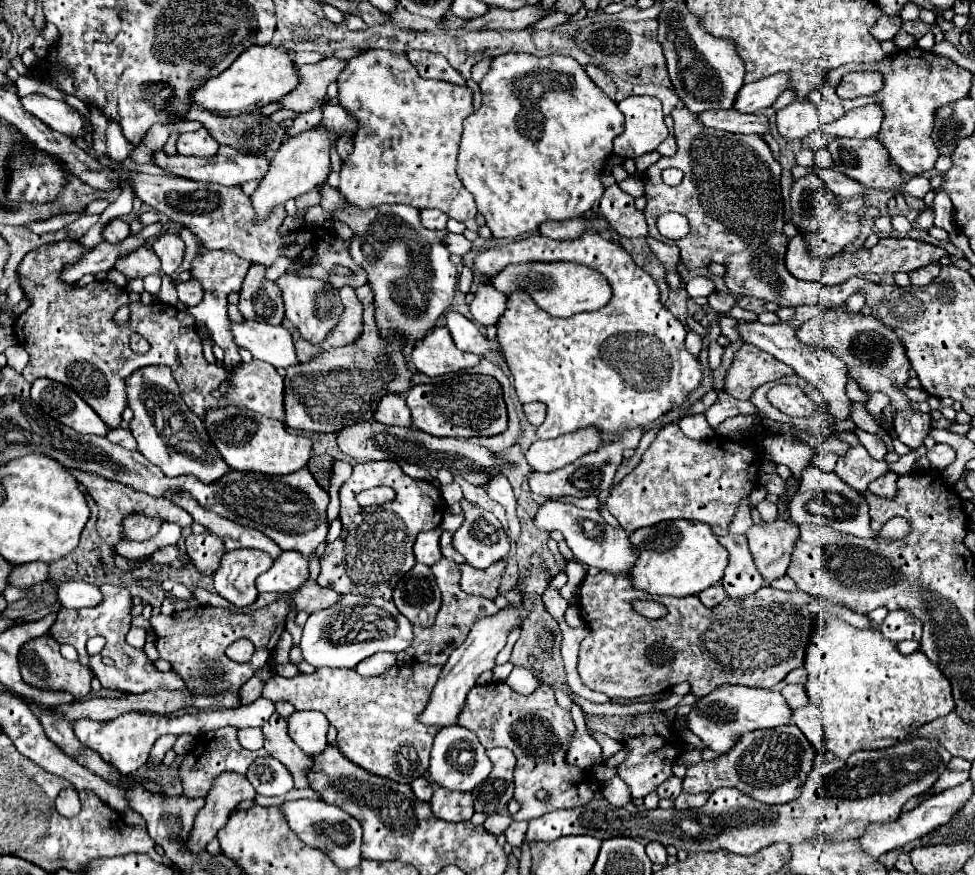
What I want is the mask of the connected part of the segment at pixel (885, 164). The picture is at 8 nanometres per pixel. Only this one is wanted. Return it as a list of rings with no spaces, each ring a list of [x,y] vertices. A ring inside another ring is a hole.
[[[835,138],[829,142],[827,150],[831,152],[835,160],[835,170],[847,174],[855,182],[863,184],[865,188],[875,188],[875,190],[891,190],[891,192],[901,192],[901,186],[905,184],[901,172],[895,172],[889,164],[889,152],[883,148],[883,144],[877,138]]]

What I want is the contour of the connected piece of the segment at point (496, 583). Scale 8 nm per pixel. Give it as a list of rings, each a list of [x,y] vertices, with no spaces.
[[[499,560],[491,564],[485,570],[477,570],[469,564],[459,564],[461,570],[461,590],[475,594],[475,596],[487,596],[487,598],[497,598],[499,596],[499,586],[501,586],[501,576],[505,572],[507,562]]]

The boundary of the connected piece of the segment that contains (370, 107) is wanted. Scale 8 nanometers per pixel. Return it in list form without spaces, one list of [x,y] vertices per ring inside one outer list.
[[[367,50],[347,62],[347,68],[339,74],[337,78],[339,86],[339,104],[357,120],[357,130],[353,134],[353,152],[343,160],[341,166],[341,186],[339,192],[343,192],[345,200],[359,206],[359,208],[375,208],[379,204],[409,204],[417,210],[423,208],[437,208],[445,212],[449,218],[455,218],[459,222],[465,222],[467,218],[475,218],[477,208],[473,196],[463,188],[463,182],[457,178],[457,150],[459,150],[459,140],[461,140],[461,122],[473,112],[473,90],[469,86],[459,86],[459,84],[447,84],[441,80],[425,80],[419,76],[419,72],[411,66],[407,60],[407,54],[403,52],[391,52],[391,50]]]

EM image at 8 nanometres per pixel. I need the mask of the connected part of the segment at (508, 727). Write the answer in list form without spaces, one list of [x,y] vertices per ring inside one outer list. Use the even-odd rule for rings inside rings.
[[[491,682],[485,686],[473,686],[457,722],[473,730],[483,744],[483,748],[503,746],[515,752],[517,756],[517,786],[513,798],[521,804],[521,810],[515,814],[515,820],[539,818],[551,810],[559,808],[577,808],[589,804],[591,800],[601,800],[601,784],[593,778],[591,770],[571,768],[565,762],[569,740],[575,732],[571,714],[555,702],[553,688],[537,688],[529,696],[513,692],[505,682]],[[547,790],[549,800],[539,802],[537,792]]]

